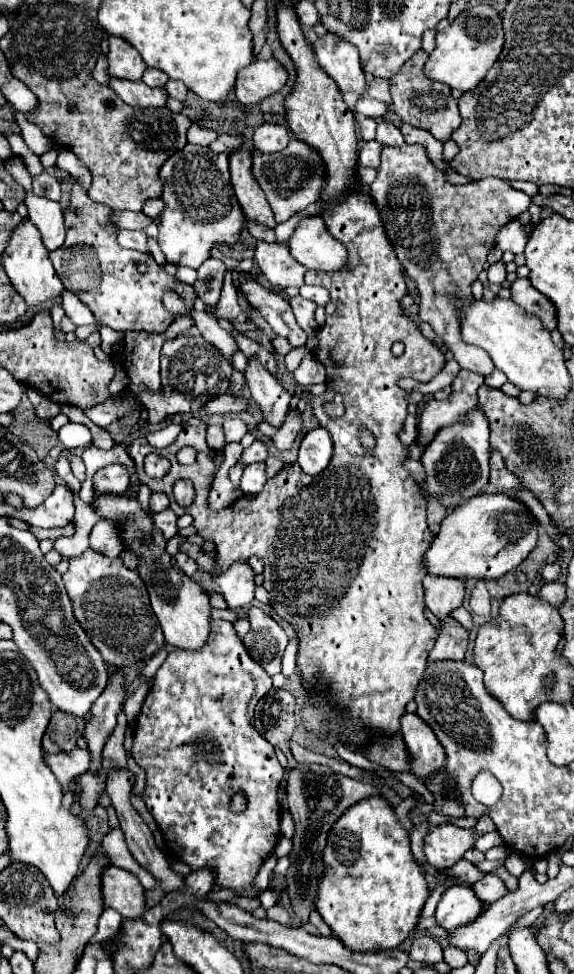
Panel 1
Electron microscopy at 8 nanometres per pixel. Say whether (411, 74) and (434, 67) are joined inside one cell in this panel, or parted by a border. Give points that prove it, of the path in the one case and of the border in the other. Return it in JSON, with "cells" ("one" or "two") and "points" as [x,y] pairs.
{"cells":"two","points":[[429,54],[428,60],[423,66],[423,74],[431,80],[447,84],[452,89]]}

